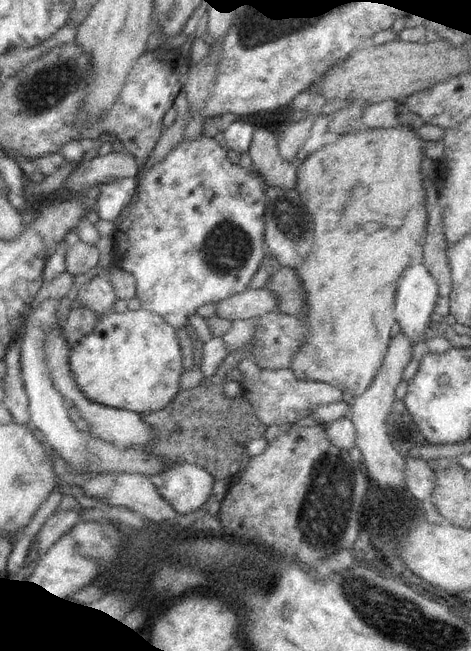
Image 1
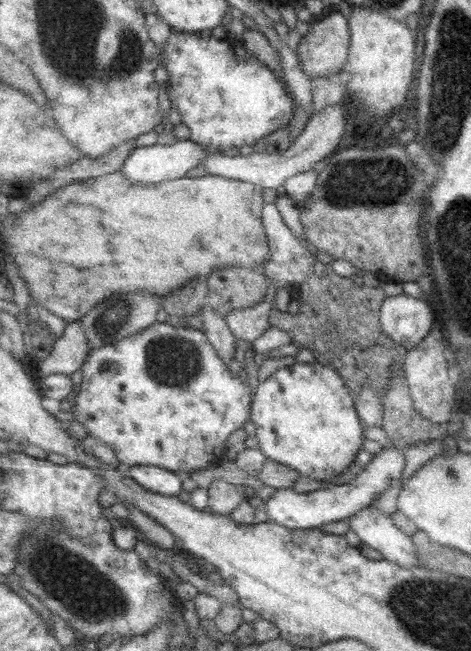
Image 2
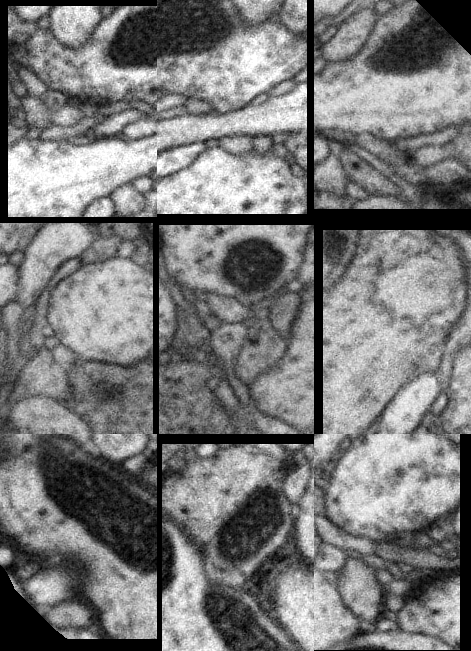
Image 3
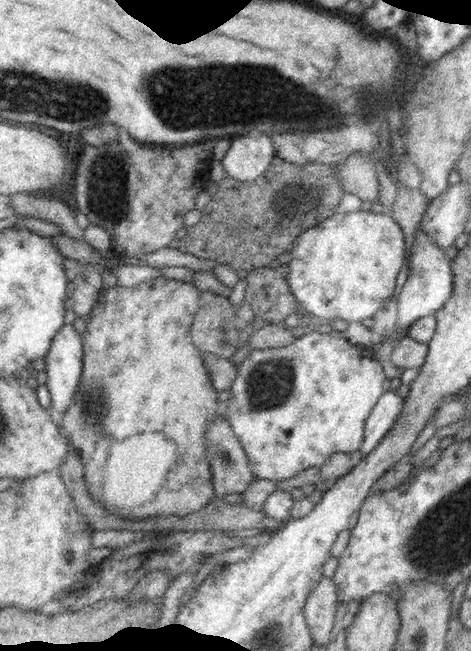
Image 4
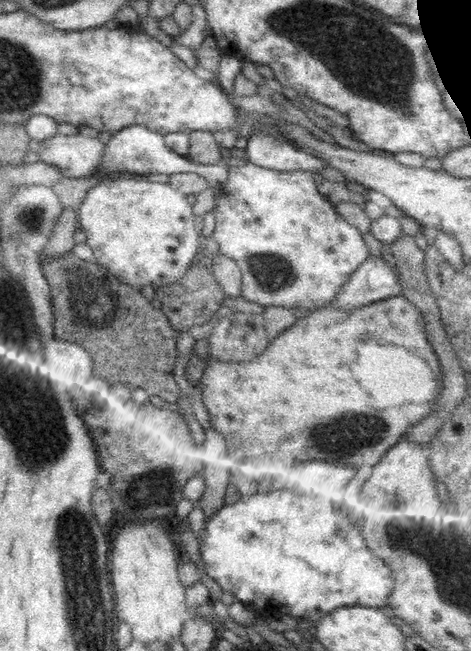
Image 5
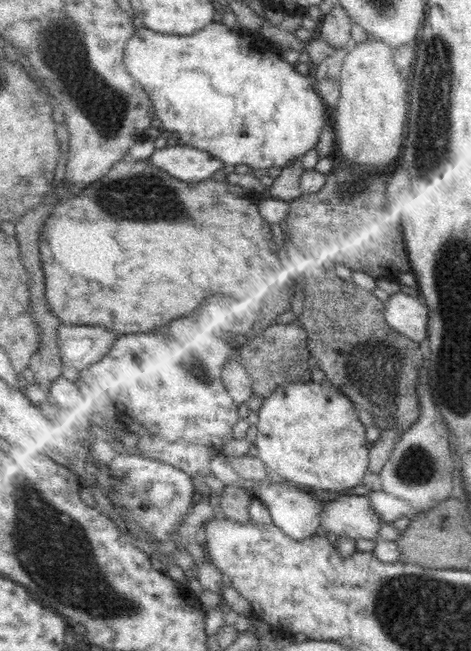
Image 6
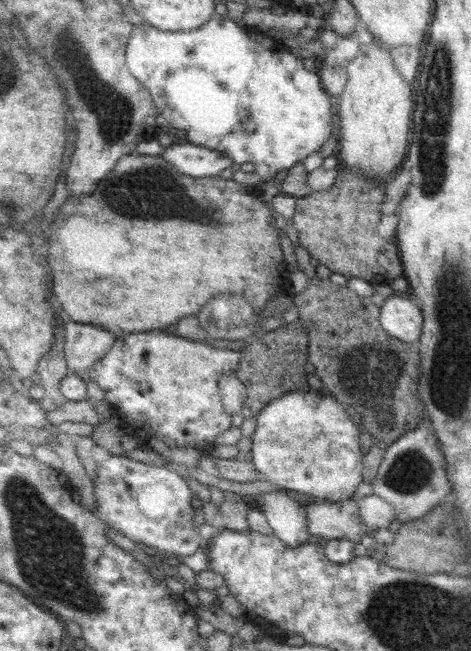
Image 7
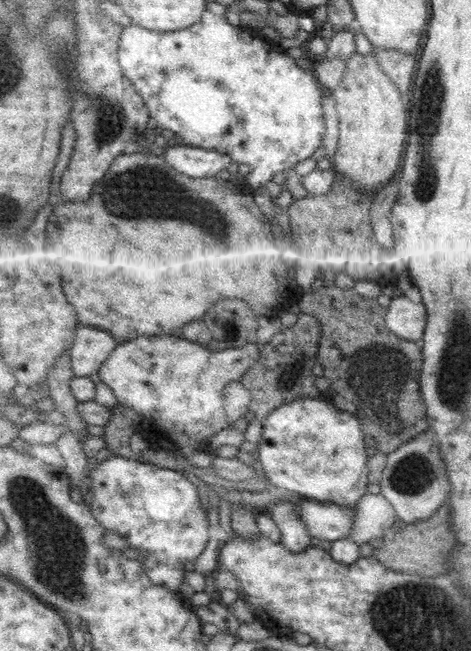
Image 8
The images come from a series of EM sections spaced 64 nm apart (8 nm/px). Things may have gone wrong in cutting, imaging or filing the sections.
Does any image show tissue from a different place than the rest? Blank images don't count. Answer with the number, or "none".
none

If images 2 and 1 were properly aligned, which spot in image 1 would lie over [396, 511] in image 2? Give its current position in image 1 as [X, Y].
[7, 415]

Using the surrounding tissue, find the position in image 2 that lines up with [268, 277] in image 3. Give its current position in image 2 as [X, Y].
[174, 343]

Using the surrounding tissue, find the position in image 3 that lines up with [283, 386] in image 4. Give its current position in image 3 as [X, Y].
[238, 256]

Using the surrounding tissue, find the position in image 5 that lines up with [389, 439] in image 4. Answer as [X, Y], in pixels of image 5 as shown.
[293, 143]

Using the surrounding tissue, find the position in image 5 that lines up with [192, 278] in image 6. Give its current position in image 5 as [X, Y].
[279, 367]

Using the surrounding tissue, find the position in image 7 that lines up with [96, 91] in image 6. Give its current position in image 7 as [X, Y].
[101, 87]

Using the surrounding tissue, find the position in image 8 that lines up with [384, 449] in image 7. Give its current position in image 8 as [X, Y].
[390, 449]

